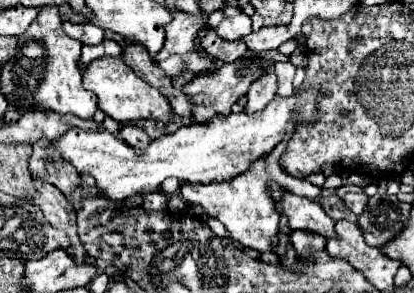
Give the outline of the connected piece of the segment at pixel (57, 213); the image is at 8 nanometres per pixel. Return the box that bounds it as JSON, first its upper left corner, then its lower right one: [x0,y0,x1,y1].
[35,183,87,265]

